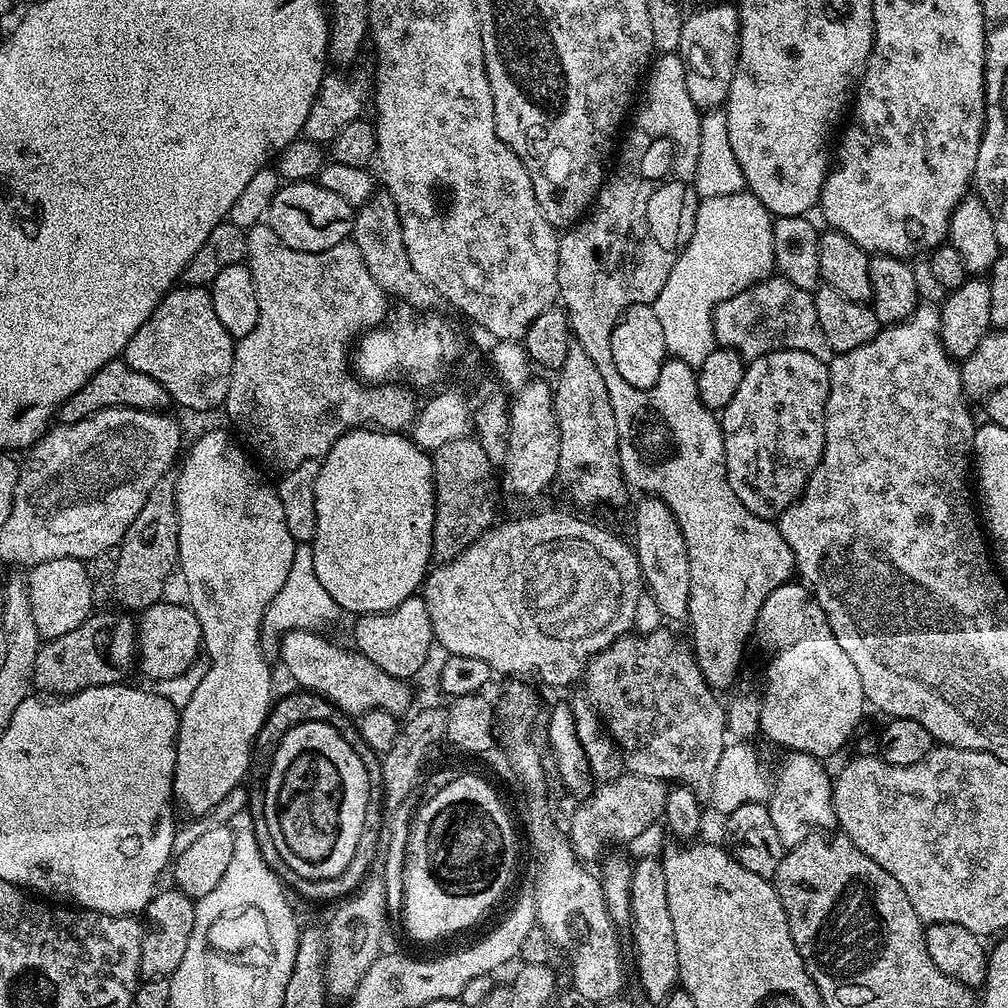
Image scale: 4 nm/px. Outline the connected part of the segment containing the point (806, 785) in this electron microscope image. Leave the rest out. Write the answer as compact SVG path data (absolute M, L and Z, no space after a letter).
M791 751L786 757L777 778L774 778L774 789L767 805L770 818L778 830L778 838L782 838L784 845L791 846L813 835L815 830L830 830L837 823L833 809L833 781L823 767L825 765L804 752Z

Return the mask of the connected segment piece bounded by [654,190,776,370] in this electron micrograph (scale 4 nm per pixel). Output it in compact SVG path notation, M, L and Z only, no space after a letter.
M747 190L724 194L718 198L703 198L696 206L696 221L680 255L674 262L674 270L670 270L670 278L666 286L654 301L659 325L662 326L663 337L669 357L686 362L694 370L699 369L702 362L718 345L712 329L712 312L728 298L734 298L742 290L754 286L760 280L773 275L774 242L772 238L773 215L760 199Z

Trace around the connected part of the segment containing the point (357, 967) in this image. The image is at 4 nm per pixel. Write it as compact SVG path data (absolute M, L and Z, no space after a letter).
M376 870L369 874L364 879L363 886L357 892L353 892L351 896L339 901L335 908L336 913L333 914L328 924L326 923L328 956L324 960L324 985L333 1001L336 999L348 1002L358 990L358 982L362 982L366 970L370 970L370 966L382 954L380 944L384 944L386 940L384 935L380 933L380 927L389 920L388 883L384 879L383 871Z

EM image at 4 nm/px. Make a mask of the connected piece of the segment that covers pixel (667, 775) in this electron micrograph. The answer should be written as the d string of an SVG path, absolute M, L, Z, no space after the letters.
M659 630L650 633L648 636L640 636L637 634L629 634L619 636L615 642L606 650L602 650L597 656L588 663L584 669L582 677L582 685L588 693L587 699L598 709L599 715L602 717L603 723L606 725L607 735L616 745L619 755L622 757L622 764L629 773L636 776L645 776L646 778L658 779L665 782L675 782L677 785L684 785L691 788L693 792L700 798L707 798L710 794L710 786L714 778L714 770L718 767L718 758L722 758L722 750L726 743L726 727L725 727L725 705L715 696L713 685L704 681L702 670L698 666L696 656L692 653L689 641L687 639L679 640L672 632Z

